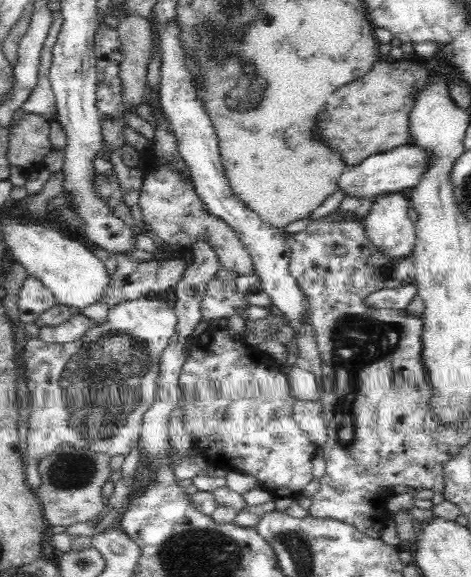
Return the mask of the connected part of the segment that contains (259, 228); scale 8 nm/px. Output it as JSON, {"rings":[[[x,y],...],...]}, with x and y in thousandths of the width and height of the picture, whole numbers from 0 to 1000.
{"rings":[[[321,31],[321,43],[323,49],[338,49],[333,57],[340,61],[340,85],[344,85],[342,184],[378,244],[382,269],[391,272],[391,279],[403,289],[414,334],[444,371],[465,378],[501,404],[501,411],[535,445],[541,475],[552,490],[548,503],[569,510],[575,536],[597,548],[620,572],[633,575],[654,555],[654,532],[645,525],[648,513],[628,484],[614,473],[618,433],[609,421],[611,406],[603,397],[580,393],[561,385],[493,329],[488,314],[476,298],[459,227],[442,196],[433,191],[429,175],[420,173],[416,153],[406,142],[395,101],[389,99],[391,90],[380,81],[382,55],[374,35],[357,47],[331,47],[329,35]]]}

